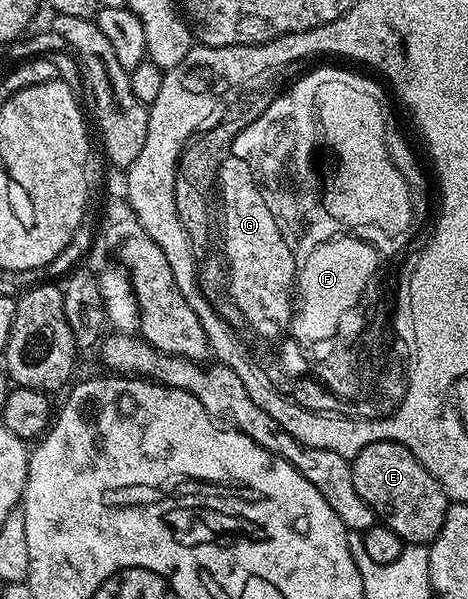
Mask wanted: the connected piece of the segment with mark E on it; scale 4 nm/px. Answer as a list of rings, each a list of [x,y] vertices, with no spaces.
[[[397,442],[366,444],[351,463],[354,489],[383,525],[393,530],[405,544],[432,542],[443,526],[450,500],[431,469],[422,465],[410,448]]]

